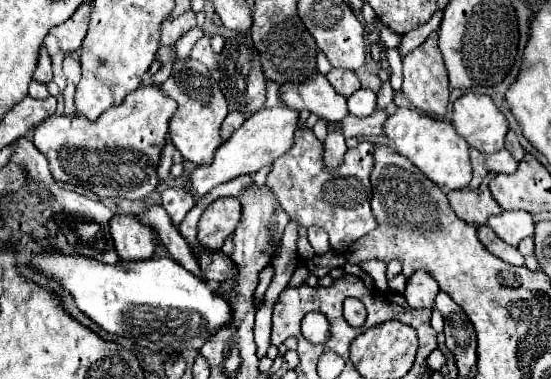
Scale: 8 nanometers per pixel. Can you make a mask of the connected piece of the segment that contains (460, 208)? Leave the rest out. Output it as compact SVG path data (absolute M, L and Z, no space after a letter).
M489 173L483 179L483 183L479 185L477 191L463 191L461 189L461 191L451 191L447 195L449 203L451 203L451 207L459 219L473 223L473 225L483 225L491 215L503 213L503 209L491 197L491 191L487 187L491 177L493 177L493 173Z

